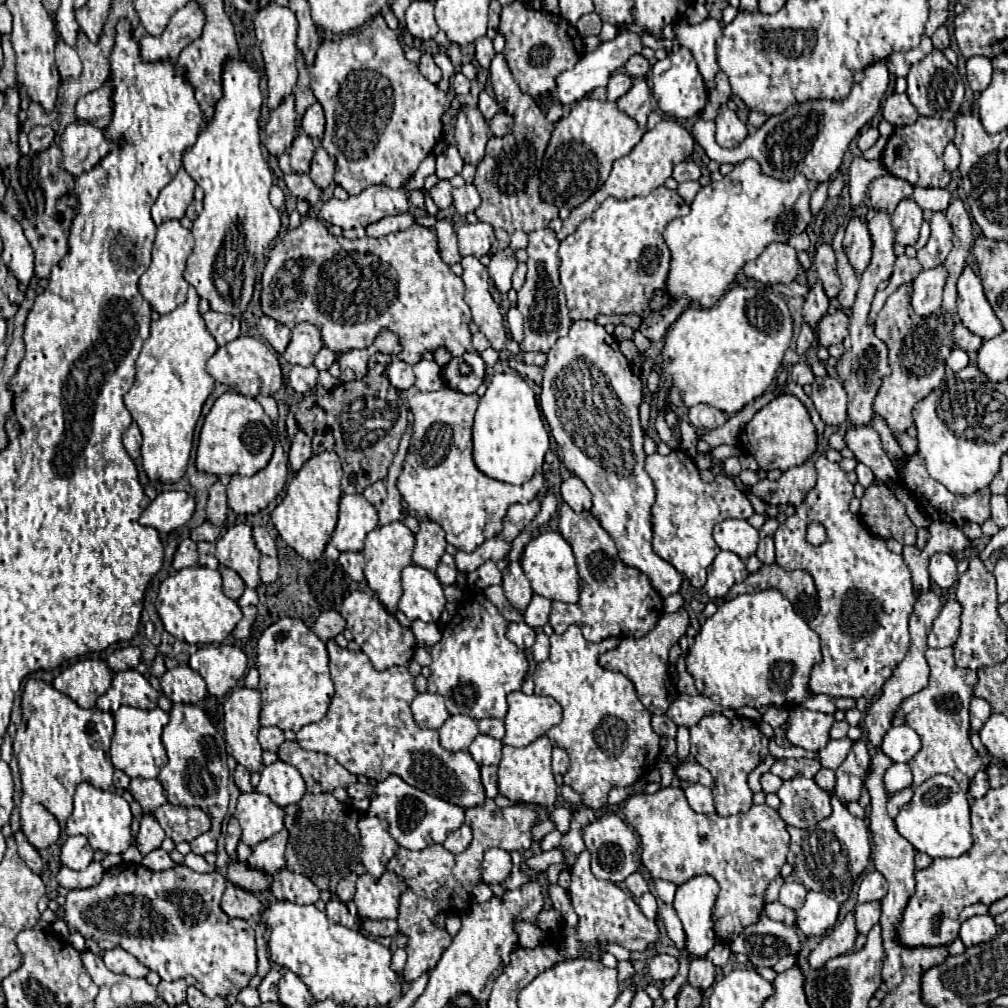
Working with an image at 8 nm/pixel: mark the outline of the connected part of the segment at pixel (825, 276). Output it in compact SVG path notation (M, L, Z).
M830 245L818 247L818 251L814 255L814 267L818 271L818 279L822 281L828 299L836 299L842 289L842 283L836 273L836 257L834 257L834 251Z

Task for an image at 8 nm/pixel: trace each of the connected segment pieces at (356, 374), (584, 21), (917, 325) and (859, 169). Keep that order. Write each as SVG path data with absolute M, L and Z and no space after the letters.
M366 349L362 351L348 351L348 353L342 353L338 357L338 363L340 363L340 381L354 381L354 379L362 379L366 375L366 363L368 363L368 357L370 353Z
M588 13L588 15L582 15L580 21L576 23L576 29L582 37L590 37L590 35L600 35L600 27L602 27L602 21L596 13Z
M900 285L884 303L876 319L876 337L882 339L888 347L890 377L882 377L882 385L874 399L874 411L886 419L892 433L906 431L914 425L912 407L924 399L932 389L936 389L946 373L946 361L954 349L954 321L942 321L942 313L934 317L914 317L910 309L912 285Z
M852 157L850 167L848 167L848 185L850 185L850 197L852 197L852 207L862 205L868 185L872 183L872 179L886 175L886 167L882 165L880 159L868 161L864 157Z

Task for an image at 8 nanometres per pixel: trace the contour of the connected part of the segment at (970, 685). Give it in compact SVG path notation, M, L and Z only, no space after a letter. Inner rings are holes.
M952 647L928 649L926 661L930 665L930 685L926 689L922 689L920 693L904 699L902 707L896 713L898 717L904 717L906 725L912 727L922 739L922 749L908 763L912 769L912 775L914 775L912 785L918 787L932 775L942 773L942 775L950 775L952 779L956 779L956 783L962 787L962 791L966 791L974 773L984 769L984 763L978 757L978 753L972 747L970 737L968 737L968 731L970 731L968 705L974 695L974 685L976 685L978 677L976 677L976 671L956 667Z

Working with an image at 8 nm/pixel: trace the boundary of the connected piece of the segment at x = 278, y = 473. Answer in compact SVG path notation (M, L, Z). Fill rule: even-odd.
M276 443L270 463L252 477L232 475L228 485L228 507L238 515L256 515L282 491L288 475L288 455Z

